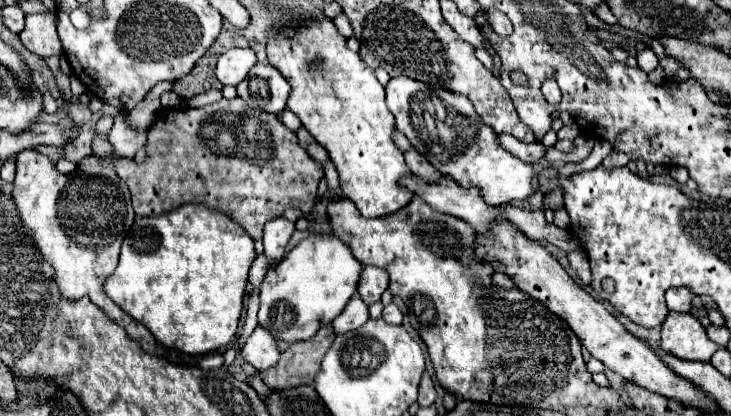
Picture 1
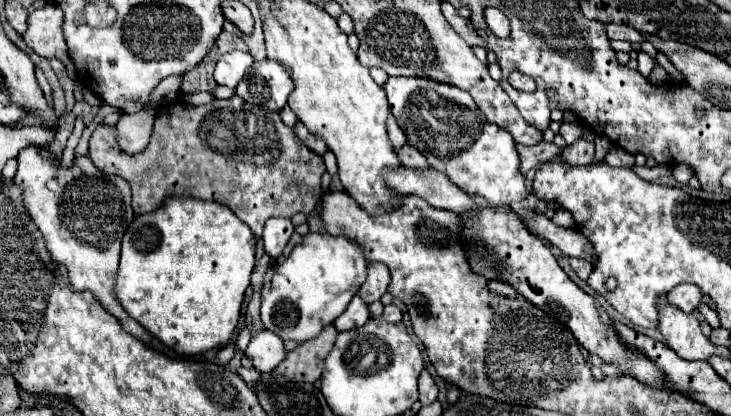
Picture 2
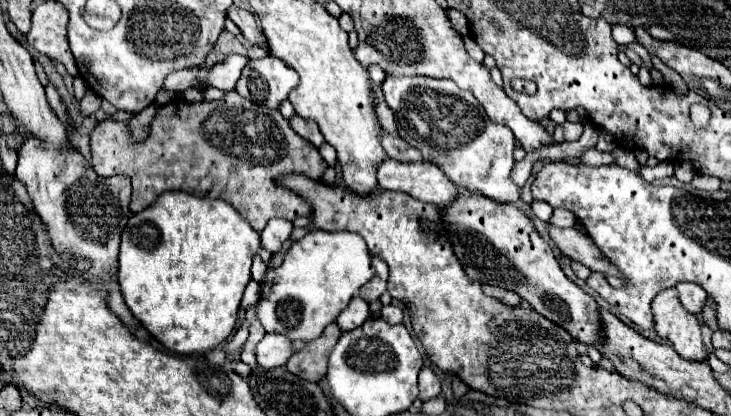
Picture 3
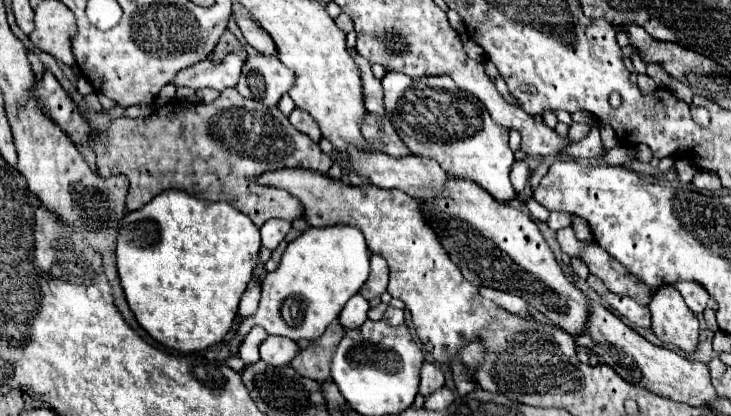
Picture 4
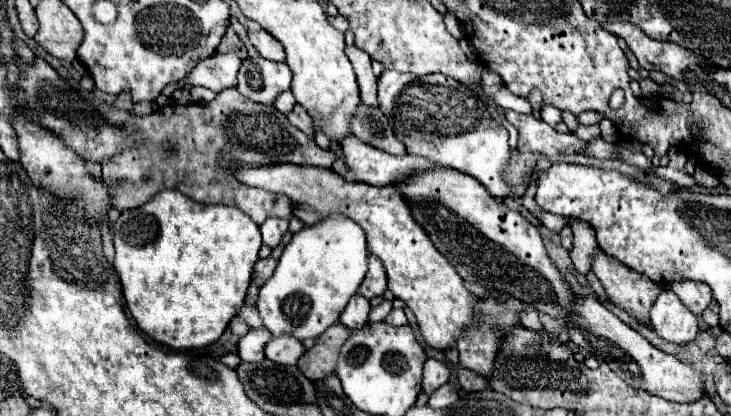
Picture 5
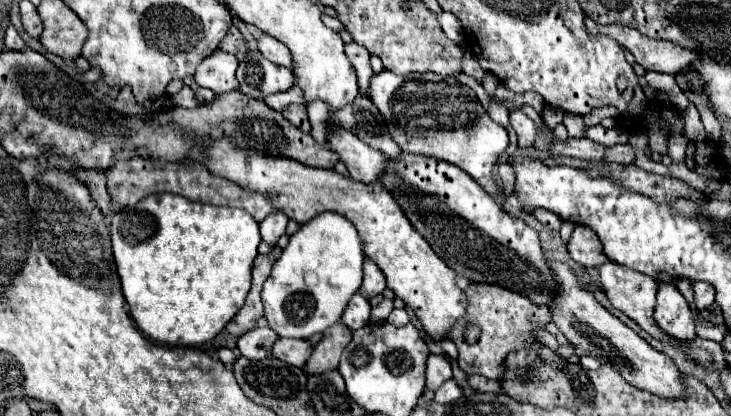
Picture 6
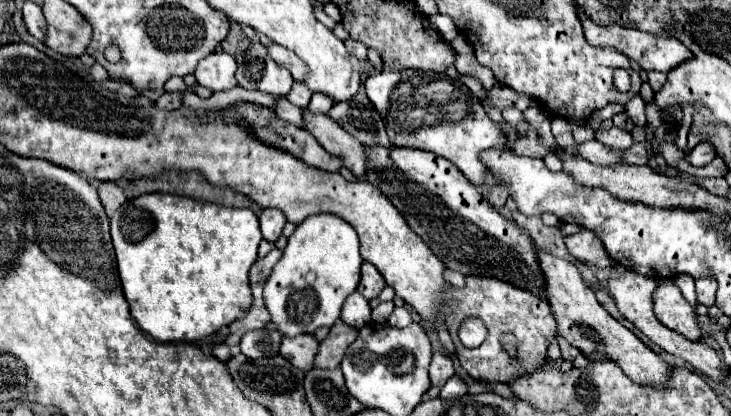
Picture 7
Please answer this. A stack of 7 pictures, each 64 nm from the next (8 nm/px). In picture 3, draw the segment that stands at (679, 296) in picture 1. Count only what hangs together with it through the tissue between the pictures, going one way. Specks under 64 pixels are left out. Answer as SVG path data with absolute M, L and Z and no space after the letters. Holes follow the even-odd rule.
M680 282L676 284L676 290L680 294L680 302L688 312L700 312L708 294L704 292L702 286L694 284L694 282Z

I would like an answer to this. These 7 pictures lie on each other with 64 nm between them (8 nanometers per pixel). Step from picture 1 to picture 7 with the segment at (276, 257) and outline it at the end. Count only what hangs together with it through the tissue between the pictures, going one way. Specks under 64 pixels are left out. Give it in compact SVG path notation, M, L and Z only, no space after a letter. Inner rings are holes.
M264 208L260 214L260 228L262 228L262 236L268 242L276 242L282 234L282 228L286 224L284 214L278 208Z

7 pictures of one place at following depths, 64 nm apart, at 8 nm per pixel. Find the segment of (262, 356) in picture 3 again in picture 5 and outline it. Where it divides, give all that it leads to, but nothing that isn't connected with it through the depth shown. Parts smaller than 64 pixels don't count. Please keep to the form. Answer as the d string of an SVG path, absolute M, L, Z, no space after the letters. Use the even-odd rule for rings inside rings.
M272 338L264 352L266 352L266 358L274 360L276 364L296 366L300 356L306 352L306 348L296 338Z

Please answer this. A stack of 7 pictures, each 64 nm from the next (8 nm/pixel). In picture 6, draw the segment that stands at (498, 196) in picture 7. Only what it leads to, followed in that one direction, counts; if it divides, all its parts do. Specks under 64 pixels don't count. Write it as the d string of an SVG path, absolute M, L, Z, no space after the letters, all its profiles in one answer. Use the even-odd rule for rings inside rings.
M504 166L500 178L502 178L502 192L512 194L512 188L514 188L514 172L512 172L512 168Z

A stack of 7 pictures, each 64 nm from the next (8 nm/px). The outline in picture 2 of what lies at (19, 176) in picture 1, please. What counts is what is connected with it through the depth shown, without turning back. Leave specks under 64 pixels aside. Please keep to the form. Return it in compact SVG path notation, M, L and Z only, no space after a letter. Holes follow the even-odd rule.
M28 146L18 154L16 186L24 190L24 206L38 224L48 252L54 260L68 266L68 276L74 290L92 290L98 302L118 318L126 332L144 340L144 328L128 316L118 298L114 296L120 242L132 222L130 186L120 176L106 176L88 156L76 156L72 166L64 168L42 146Z

